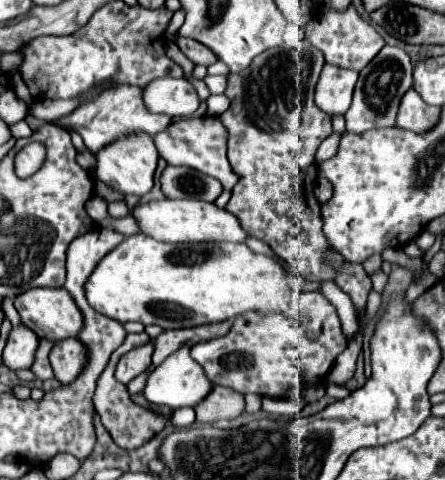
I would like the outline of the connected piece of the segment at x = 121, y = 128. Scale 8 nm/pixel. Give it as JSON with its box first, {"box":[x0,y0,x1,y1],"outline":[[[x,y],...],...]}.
{"box":[54,85,172,153],"outline":[[[114,85],[114,87],[108,87],[106,91],[100,91],[96,97],[92,97],[92,101],[88,103],[82,103],[78,109],[74,109],[70,115],[54,121],[58,127],[62,129],[76,129],[78,135],[84,139],[86,147],[92,151],[92,153],[98,153],[100,147],[124,137],[124,135],[130,135],[130,133],[138,133],[138,131],[144,131],[144,133],[150,133],[152,137],[160,131],[164,131],[170,123],[172,123],[172,117],[170,115],[152,115],[146,107],[144,107],[144,101],[142,101],[142,89],[140,87],[134,87],[134,85]]]}

